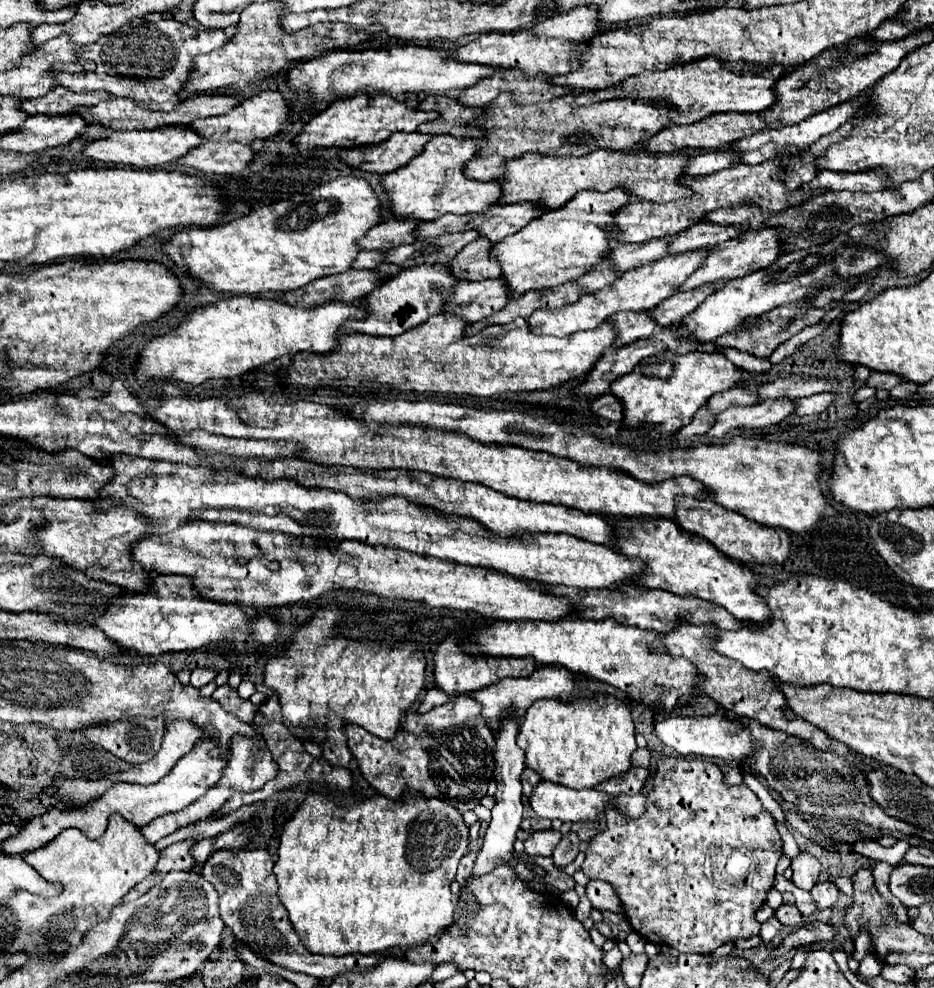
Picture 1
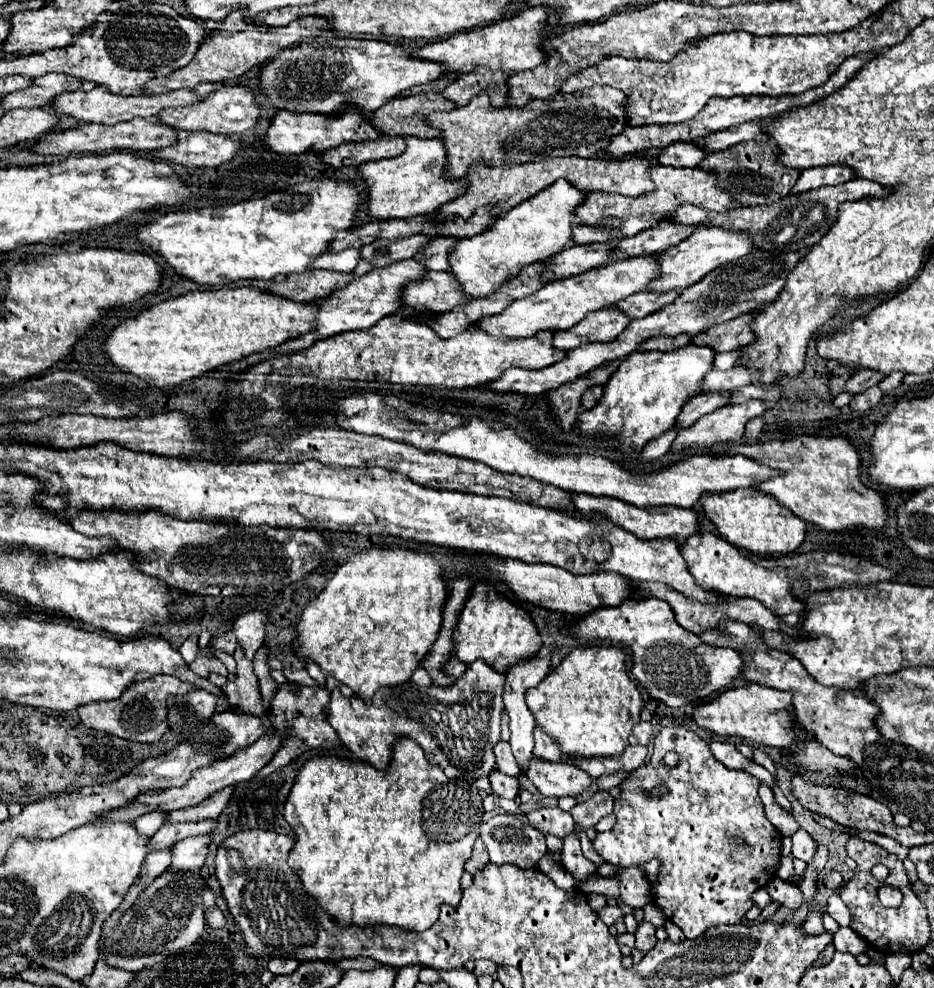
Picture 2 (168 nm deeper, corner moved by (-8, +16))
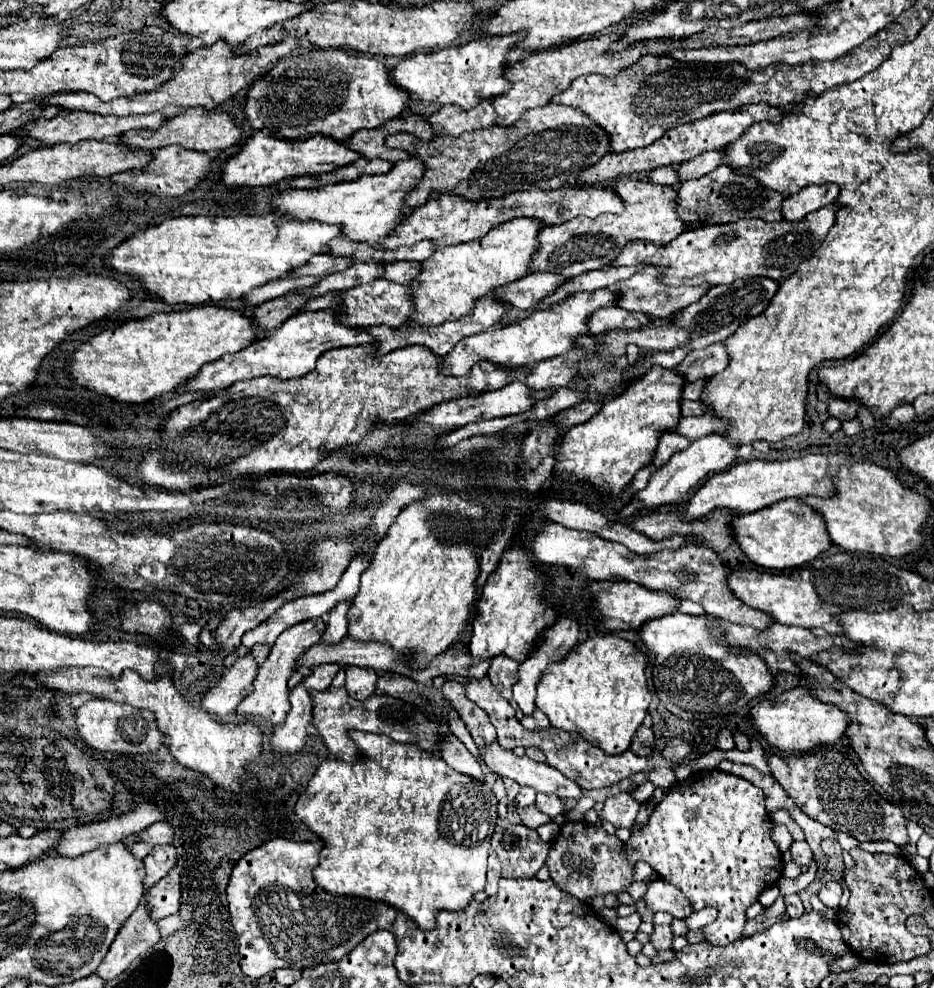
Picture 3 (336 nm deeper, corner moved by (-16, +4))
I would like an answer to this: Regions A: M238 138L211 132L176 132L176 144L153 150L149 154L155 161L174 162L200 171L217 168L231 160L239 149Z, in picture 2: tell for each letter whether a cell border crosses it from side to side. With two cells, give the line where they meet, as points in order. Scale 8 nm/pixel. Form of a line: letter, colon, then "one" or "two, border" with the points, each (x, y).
A: one

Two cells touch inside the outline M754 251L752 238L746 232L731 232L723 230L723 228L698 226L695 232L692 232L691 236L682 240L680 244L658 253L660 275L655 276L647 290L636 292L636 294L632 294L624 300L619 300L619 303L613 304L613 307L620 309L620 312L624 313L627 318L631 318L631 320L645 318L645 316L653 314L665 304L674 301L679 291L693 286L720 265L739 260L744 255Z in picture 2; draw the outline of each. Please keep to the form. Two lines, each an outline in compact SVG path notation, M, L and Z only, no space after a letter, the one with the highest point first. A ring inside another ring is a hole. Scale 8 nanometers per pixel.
M698 226L695 232L692 232L691 236L682 240L680 244L658 253L660 275L655 276L647 291L666 293L671 290L684 290L684 288L689 288L689 286L693 286L696 282L702 280L704 276L720 267L720 265L739 260L744 255L754 251L752 238L746 232L731 232L723 230L723 228Z
M644 290L643 292L636 292L619 300L619 303L613 304L615 309L620 309L620 312L624 313L627 318L640 319L645 318L649 314L653 314L656 310L674 301L679 294L677 290L671 290L666 293L657 293Z

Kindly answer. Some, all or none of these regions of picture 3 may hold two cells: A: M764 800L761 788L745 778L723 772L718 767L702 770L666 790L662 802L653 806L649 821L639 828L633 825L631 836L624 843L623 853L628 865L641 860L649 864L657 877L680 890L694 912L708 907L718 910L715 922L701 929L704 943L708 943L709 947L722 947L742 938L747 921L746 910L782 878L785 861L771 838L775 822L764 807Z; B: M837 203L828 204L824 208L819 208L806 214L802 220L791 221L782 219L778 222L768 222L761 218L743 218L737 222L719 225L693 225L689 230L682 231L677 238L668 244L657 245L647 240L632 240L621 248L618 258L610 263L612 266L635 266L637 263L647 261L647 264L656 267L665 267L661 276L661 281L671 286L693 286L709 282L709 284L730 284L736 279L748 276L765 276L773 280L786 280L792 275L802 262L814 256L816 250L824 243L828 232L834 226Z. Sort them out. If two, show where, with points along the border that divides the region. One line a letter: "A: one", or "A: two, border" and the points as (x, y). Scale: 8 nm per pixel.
A: one
B: one

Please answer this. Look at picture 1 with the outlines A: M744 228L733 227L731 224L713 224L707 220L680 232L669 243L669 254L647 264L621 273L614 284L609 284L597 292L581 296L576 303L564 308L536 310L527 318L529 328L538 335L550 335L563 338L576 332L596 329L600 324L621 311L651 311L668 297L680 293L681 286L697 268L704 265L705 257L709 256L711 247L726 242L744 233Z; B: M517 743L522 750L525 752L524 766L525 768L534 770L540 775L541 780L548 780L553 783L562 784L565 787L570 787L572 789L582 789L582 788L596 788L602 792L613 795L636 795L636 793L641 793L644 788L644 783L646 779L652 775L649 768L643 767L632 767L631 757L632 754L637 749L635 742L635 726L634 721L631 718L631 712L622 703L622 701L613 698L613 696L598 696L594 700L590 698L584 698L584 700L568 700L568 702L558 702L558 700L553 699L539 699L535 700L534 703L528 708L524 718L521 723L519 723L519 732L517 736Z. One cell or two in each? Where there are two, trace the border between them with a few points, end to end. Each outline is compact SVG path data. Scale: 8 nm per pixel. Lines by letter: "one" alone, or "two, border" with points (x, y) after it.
A: two, border (710, 247), (699, 247), (674, 254), (669, 253)
B: two, border (632, 767), (621, 775), (605, 779), (595, 787)

